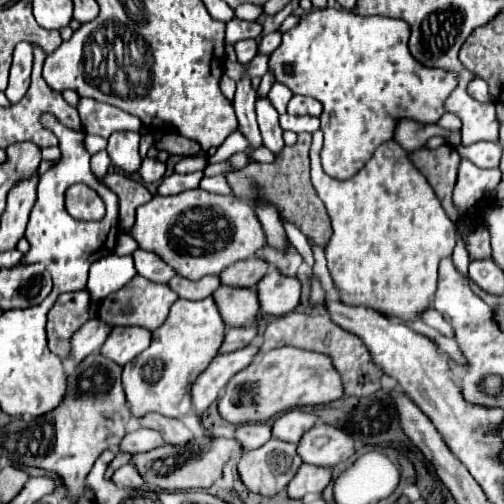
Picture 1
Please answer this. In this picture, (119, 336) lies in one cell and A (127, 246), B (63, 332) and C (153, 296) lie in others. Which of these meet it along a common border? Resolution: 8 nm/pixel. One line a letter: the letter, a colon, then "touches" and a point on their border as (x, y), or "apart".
A: apart
B: apart
C: touches (133, 325)

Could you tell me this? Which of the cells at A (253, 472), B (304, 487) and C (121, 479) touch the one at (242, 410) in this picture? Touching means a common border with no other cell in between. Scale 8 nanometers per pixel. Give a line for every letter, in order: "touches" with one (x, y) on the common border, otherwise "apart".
A: apart
B: apart
C: apart

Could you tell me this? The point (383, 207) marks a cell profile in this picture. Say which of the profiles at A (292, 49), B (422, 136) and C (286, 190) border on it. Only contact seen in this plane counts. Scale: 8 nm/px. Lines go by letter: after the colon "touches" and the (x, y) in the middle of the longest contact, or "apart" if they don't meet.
A: touches (356, 172)
B: touches (401, 145)
C: touches (328, 215)

